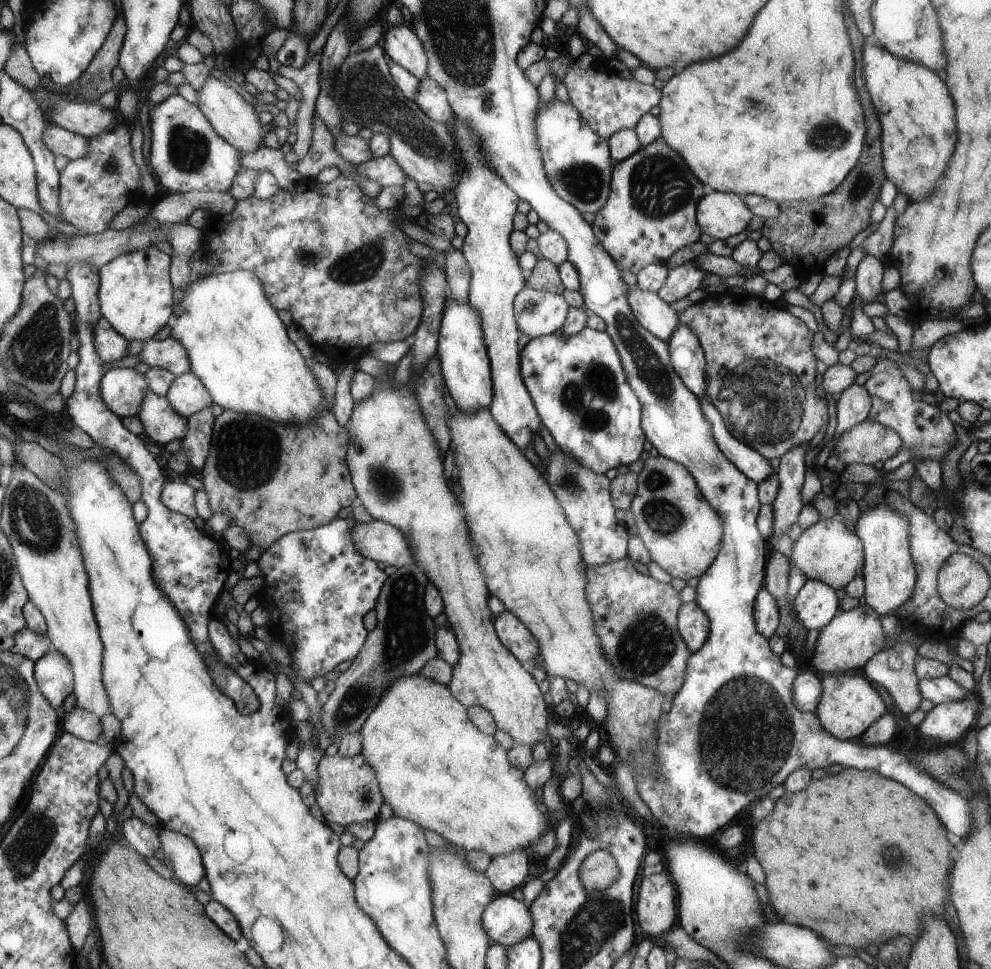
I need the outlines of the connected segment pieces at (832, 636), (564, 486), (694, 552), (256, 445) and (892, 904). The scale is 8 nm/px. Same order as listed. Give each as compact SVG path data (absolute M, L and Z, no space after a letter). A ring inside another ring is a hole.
M870 605L842 611L822 630L816 639L811 661L818 672L842 674L850 670L861 670L874 655L890 648L890 640L883 630L884 619Z
M562 450L550 453L550 460L544 463L546 480L553 485L553 492L570 524L581 540L581 552L588 566L602 566L626 557L627 544L631 537L626 533L623 522L616 519L616 510L611 497L611 480L603 474L596 474L576 462Z
M662 455L649 457L643 463L631 507L639 537L648 548L652 561L673 579L700 578L720 554L725 517L705 499L685 465Z
M224 409L215 418L208 458L200 474L212 514L226 512L232 525L240 526L248 534L251 544L261 549L260 554L272 548L284 535L330 524L336 520L338 510L348 508L354 502L357 493L352 486L353 480L350 480L352 473L346 468L346 448L350 444L348 433L338 424L331 409L322 412L322 416L311 420L304 428L276 424L262 416Z
M844 768L834 776L812 780L806 790L782 794L772 814L756 824L752 846L756 860L766 872L764 884L776 916L785 923L820 932L830 945L846 944L854 948L882 944L894 934L916 938L922 934L920 916L924 912L945 915L944 902L952 866L950 852L954 846L948 842L942 822L922 798L878 772ZM914 844L920 848L914 850Z

